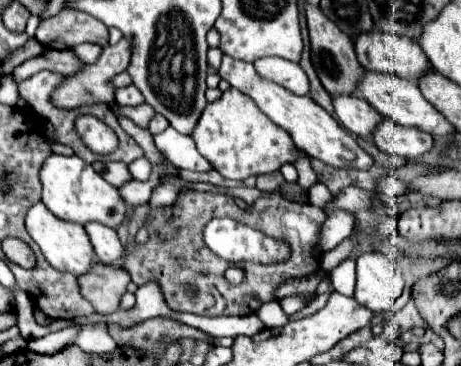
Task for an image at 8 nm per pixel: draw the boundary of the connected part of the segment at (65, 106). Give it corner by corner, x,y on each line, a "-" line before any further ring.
121,38
115,46
105,46
99,60
95,64
85,64
81,66
81,70
77,74
67,76
61,86
55,88
51,102
55,108
59,110
77,110
81,106
93,106
93,104
105,104
105,106
113,106
115,104
115,88
111,84
111,80
125,72
129,62
131,62
131,40
129,38

